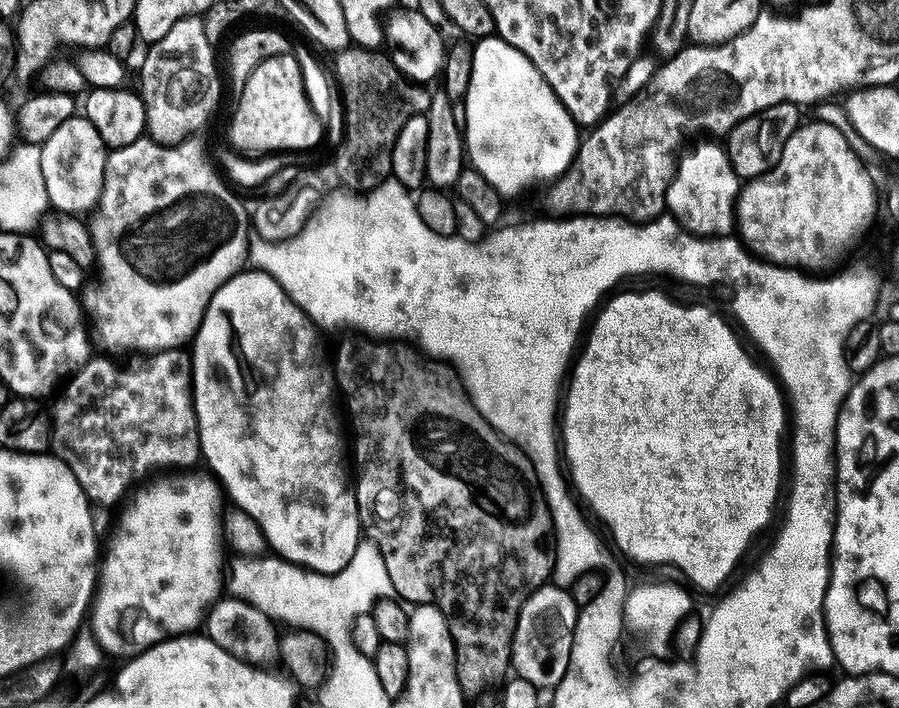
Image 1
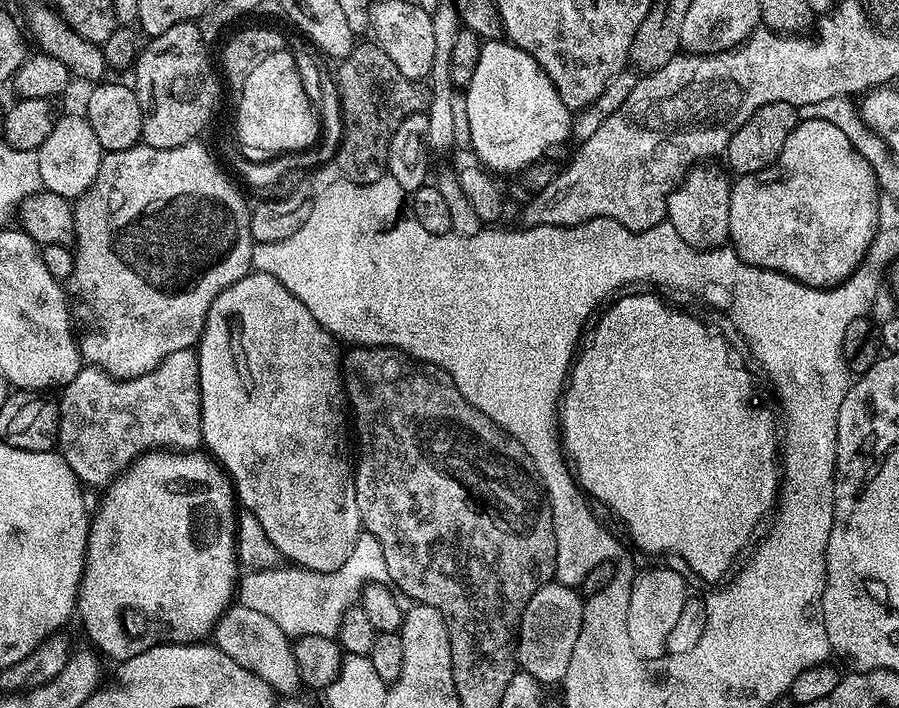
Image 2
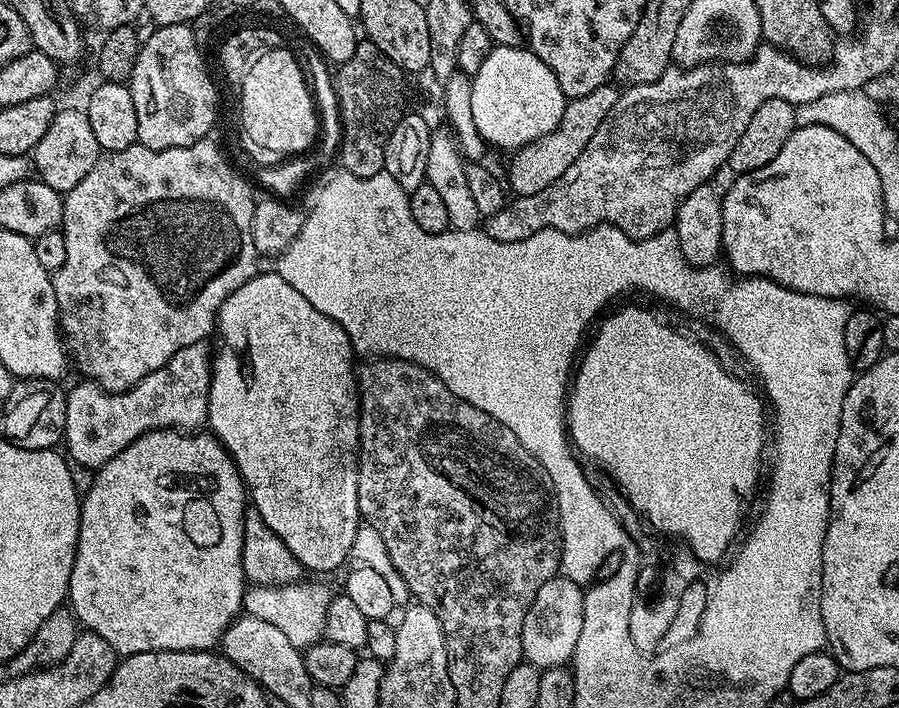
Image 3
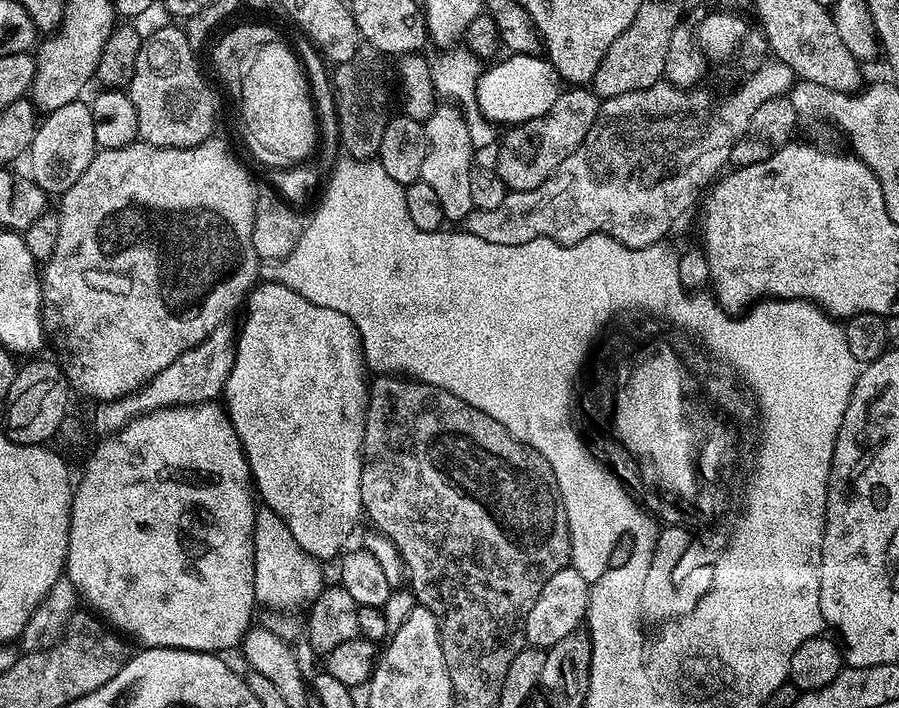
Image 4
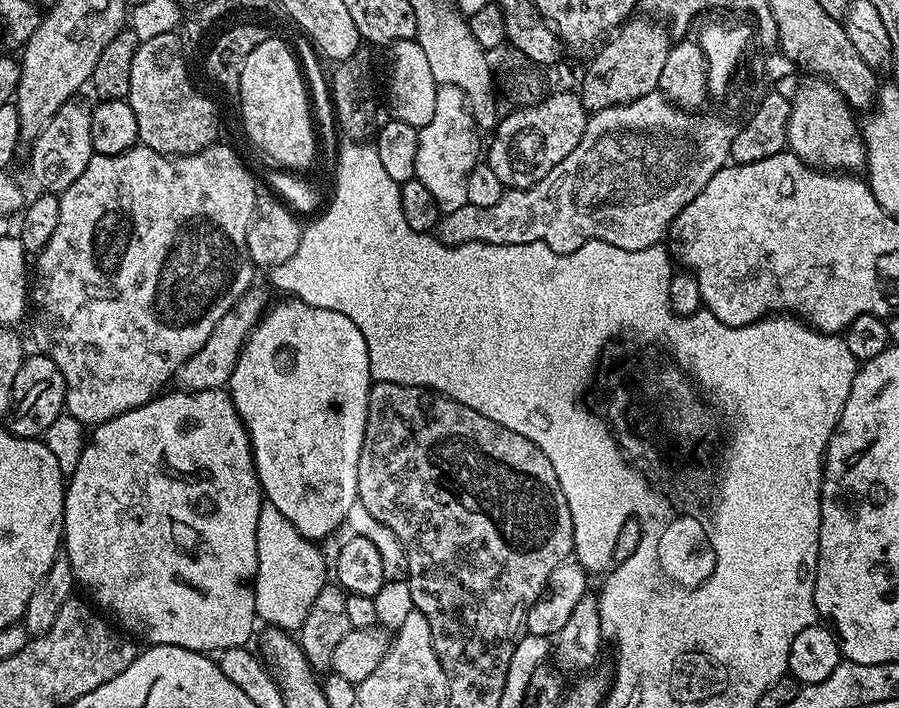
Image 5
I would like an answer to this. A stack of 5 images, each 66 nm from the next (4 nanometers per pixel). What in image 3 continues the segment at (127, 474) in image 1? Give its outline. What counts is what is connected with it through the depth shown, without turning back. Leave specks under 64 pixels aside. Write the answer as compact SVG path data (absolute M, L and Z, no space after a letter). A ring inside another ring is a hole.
M199 340L194 346L182 346L164 368L154 370L154 374L142 378L142 382L125 392L107 392L91 382L69 387L62 444L68 447L71 463L99 470L142 434L199 429L208 418L212 358L209 341Z

